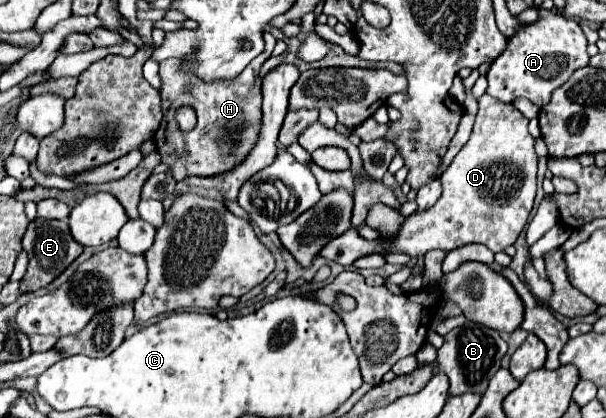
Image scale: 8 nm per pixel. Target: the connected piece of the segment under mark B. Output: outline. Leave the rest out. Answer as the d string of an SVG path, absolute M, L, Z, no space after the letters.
M467 321L461 327L451 329L445 337L443 347L437 351L437 367L449 377L449 395L463 393L485 393L489 379L499 371L501 359L507 353L507 343L495 329Z

